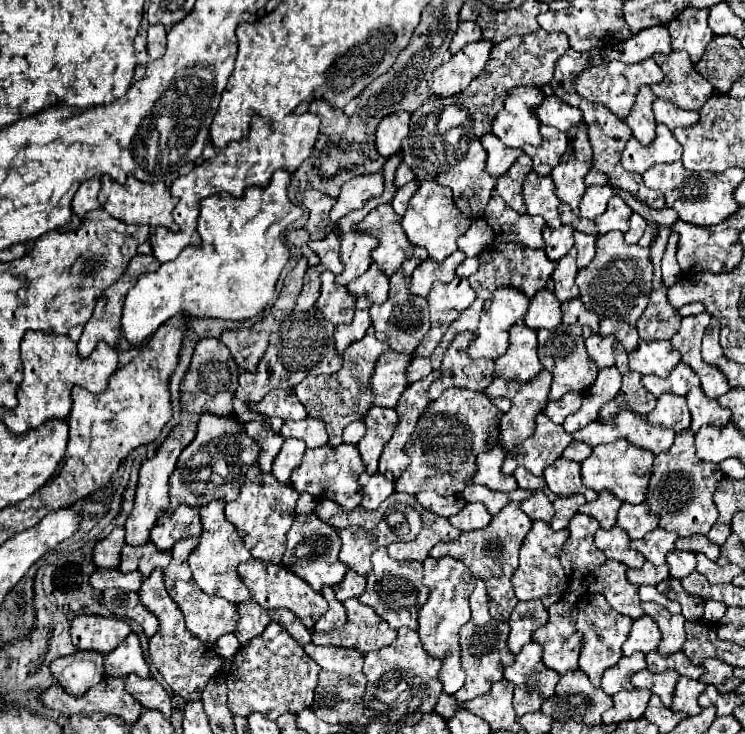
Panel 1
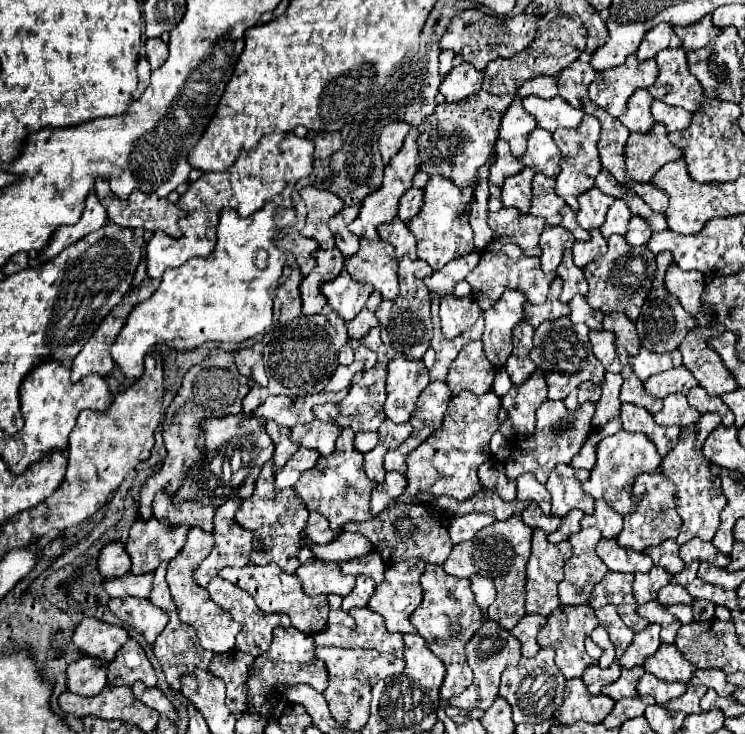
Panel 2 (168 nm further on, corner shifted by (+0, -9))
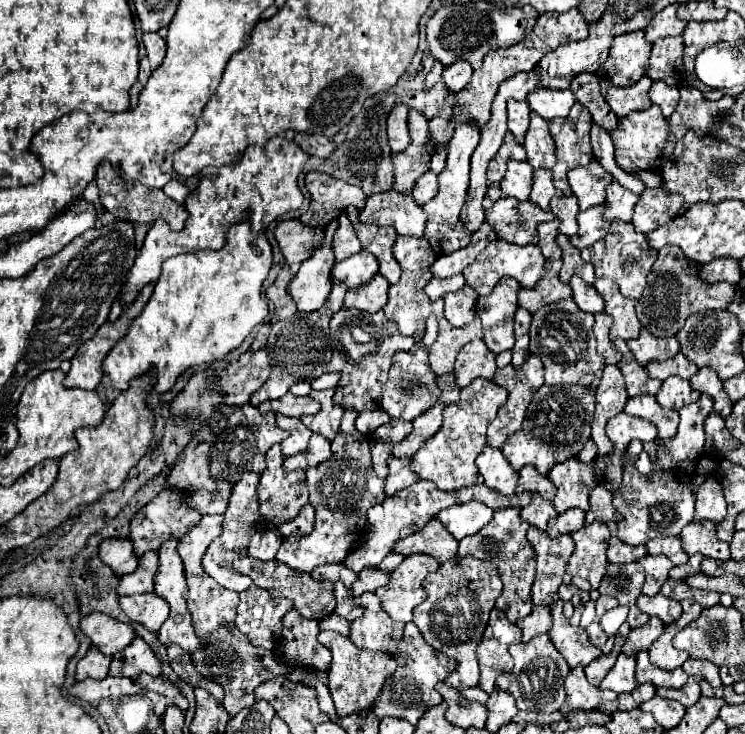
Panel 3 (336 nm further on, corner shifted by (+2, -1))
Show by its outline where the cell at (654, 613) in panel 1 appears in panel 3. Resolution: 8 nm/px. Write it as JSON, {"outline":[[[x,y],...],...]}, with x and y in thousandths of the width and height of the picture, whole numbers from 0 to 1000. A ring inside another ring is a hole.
{"outline":[[[883,808],[883,811],[878,811],[878,813],[859,811],[859,813],[856,813],[856,827],[859,827],[864,835],[870,835],[870,838],[886,841],[894,851],[905,849],[905,846],[915,838],[913,822],[891,813],[889,808]]]}

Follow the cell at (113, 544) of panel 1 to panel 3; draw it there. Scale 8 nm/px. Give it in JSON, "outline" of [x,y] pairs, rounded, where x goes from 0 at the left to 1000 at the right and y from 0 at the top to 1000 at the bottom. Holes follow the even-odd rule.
{"outline":[[[169,732],[140,734],[134,740],[134,762],[156,781],[172,783],[185,772],[185,759],[177,751],[177,740]]]}

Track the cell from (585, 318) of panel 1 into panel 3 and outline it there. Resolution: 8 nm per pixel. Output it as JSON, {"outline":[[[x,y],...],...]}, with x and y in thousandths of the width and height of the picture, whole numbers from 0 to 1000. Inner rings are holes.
{"outline":[[[770,375],[765,380],[765,388],[768,388],[768,396],[770,396],[770,410],[779,418],[779,424],[795,426],[795,429],[811,424],[811,410],[808,410],[805,399],[795,388],[784,386],[776,375]]]}

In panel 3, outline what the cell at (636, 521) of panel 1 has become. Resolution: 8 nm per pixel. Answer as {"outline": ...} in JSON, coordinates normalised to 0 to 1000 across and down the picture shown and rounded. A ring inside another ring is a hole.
{"outline":[[[848,601],[840,612],[838,625],[838,655],[832,666],[824,672],[824,691],[838,704],[830,713],[830,732],[843,743],[862,743],[881,732],[910,729],[918,715],[929,710],[932,702],[932,674],[923,666],[923,647],[915,642],[875,642],[872,647],[862,647],[851,634],[851,623],[859,620],[862,601]]]}

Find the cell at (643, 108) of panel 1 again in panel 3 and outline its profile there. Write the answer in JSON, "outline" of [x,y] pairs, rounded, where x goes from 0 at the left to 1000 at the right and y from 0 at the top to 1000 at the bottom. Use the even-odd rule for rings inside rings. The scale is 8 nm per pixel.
{"outline":[[[864,102],[854,116],[819,121],[813,138],[821,146],[821,151],[835,162],[848,151],[864,151],[864,149],[870,149],[875,143],[872,135],[870,135],[872,116],[875,116],[872,105]]]}

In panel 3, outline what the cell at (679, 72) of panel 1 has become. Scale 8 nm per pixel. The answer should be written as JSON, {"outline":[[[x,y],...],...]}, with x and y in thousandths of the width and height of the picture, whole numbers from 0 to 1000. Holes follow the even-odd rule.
{"outline":[[[891,50],[878,59],[875,78],[872,78],[872,94],[870,105],[875,110],[891,110],[897,116],[913,116],[915,110],[915,75],[918,75],[918,59],[913,50]]]}

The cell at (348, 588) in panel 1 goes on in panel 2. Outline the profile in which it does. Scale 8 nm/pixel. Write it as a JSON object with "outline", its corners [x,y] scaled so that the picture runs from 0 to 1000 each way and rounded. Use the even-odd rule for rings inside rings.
{"outline":[[[481,783],[481,786],[478,786],[478,800],[475,800],[475,805],[462,813],[459,830],[462,830],[462,832],[470,832],[470,830],[475,830],[475,827],[491,827],[494,819],[497,819],[497,813],[499,813],[499,808],[502,808],[502,800],[505,800],[505,794],[502,794],[497,786]]]}

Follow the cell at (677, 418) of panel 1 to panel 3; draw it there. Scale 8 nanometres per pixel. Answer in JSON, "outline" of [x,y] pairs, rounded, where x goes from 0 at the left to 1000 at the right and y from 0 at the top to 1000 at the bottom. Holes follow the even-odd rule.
{"outline":[[[897,514],[881,538],[883,552],[891,557],[913,557],[915,552],[923,552],[934,544],[940,544],[940,535],[926,530],[926,522],[913,514]]]}

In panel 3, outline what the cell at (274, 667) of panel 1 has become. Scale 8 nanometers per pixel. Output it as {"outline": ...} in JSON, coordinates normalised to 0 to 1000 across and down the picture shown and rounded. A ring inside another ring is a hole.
{"outline":[[[389,832],[379,841],[379,865],[373,887],[381,898],[397,898],[403,906],[427,917],[440,914],[446,892],[427,876],[427,846],[408,843],[400,832]]]}

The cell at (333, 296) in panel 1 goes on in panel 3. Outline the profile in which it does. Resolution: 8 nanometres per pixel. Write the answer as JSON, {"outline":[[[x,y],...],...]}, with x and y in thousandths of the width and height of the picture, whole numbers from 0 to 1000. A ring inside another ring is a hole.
{"outline":[[[483,342],[456,358],[448,361],[446,366],[446,383],[456,383],[467,391],[467,396],[472,394],[483,394],[489,386],[499,383],[499,377],[507,372],[507,356],[505,350],[499,350],[491,342]]]}

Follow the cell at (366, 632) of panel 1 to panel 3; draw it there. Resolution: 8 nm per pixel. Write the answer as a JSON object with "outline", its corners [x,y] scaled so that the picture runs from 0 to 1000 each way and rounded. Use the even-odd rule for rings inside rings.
{"outline":[[[489,808],[478,813],[478,824],[489,827],[489,838],[470,851],[472,876],[483,884],[513,887],[526,892],[540,871],[542,851],[526,846],[510,827],[510,816],[502,808]]]}

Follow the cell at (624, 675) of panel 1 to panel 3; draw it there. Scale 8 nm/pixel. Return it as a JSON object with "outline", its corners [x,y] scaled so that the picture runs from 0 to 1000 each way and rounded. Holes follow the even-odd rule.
{"outline":[[[832,890],[827,898],[827,906],[816,914],[811,928],[805,931],[805,939],[819,939],[827,944],[846,944],[856,936],[856,928],[851,922],[854,895]]]}

